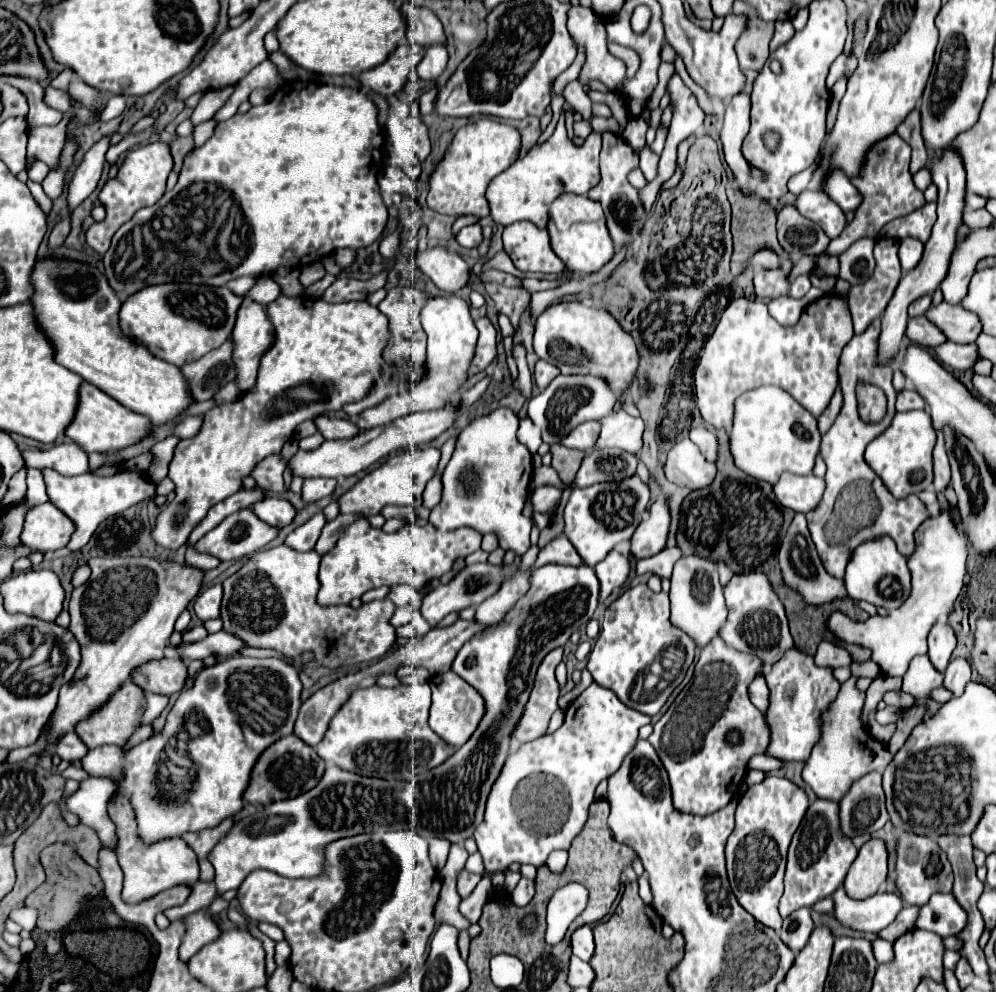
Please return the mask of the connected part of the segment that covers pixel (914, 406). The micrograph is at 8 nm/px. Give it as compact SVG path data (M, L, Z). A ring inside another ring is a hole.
M904 388L902 392L898 392L898 396L896 396L896 410L898 412L922 410L922 408L924 408L924 400L922 400L922 396L916 390Z

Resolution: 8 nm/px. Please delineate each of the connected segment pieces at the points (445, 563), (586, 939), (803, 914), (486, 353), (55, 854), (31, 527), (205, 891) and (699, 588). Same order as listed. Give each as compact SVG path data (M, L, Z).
M358 518L344 528L344 534L336 546L322 556L318 602L322 606L350 604L350 600L360 598L364 592L384 584L410 584L412 588L422 588L430 580L448 572L456 558L476 552L480 548L480 540L482 534L474 528L440 532L430 522L426 526L406 524L398 532L386 534L378 528L372 528L366 518Z
M580 926L572 934L572 954L588 962L594 952L594 938L592 938L592 928L590 926Z
M800 908L800 910L792 912L792 916L784 918L780 938L790 950L794 950L798 954L804 948L804 944L808 942L812 928L814 928L814 924L810 918L810 908Z
M488 318L476 320L476 328L478 328L478 342L476 342L476 352L474 352L472 364L468 368L470 376L482 372L496 356L496 330L490 324L490 320Z
M50 844L50 846L46 846L40 852L40 860L42 860L42 866L46 870L46 882L42 886L38 886L26 898L26 906L32 906L32 908L38 910L36 926L40 930L44 930L44 932L62 930L64 926L68 926L74 920L74 914L80 912L84 900L90 898L90 896L102 894L104 886L102 886L102 880L100 880L96 868L86 864L80 858L80 854L74 852L68 844Z
M44 502L28 510L20 540L34 550L48 552L64 548L72 532L72 520L68 520L68 516L60 512L52 502Z
M198 880L196 884L190 886L188 900L182 906L178 906L176 910L168 910L166 916L170 920L180 920L180 918L184 918L184 916L188 916L188 914L192 914L192 912L208 906L216 896L218 896L218 892L216 892L216 886L212 882Z
M686 556L676 562L672 574L670 602L672 602L672 612L670 612L672 626L688 634L698 648L704 648L712 638L718 636L728 616L728 608L722 596L722 586L718 582L716 564L712 560L704 560L698 556Z

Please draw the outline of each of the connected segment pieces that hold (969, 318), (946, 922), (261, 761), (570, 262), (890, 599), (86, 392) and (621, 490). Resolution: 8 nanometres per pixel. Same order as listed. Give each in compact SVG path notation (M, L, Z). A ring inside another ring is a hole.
M948 302L930 306L926 318L942 330L946 340L956 344L970 344L980 334L980 320L976 320L972 312L960 312L960 306L952 306Z
M932 894L930 900L920 906L916 928L930 930L938 936L956 936L960 928L964 928L966 912L956 904L952 894Z
M290 734L268 746L256 760L252 772L250 772L250 782L244 790L244 802L250 804L272 804L276 800L286 800L286 798L296 798L308 790L312 790L320 776L324 774L324 760L316 754L316 750L304 742L300 742L298 736Z
M578 194L558 196L550 204L546 230L550 234L550 246L554 254L572 272L584 272L584 274L596 272L614 256L614 244L612 244L612 238L608 236L604 212L600 204L596 204L588 196L578 196Z
M880 536L862 542L850 556L844 580L850 598L866 600L886 610L898 608L908 598L910 592L910 572L906 566L906 558L896 550L896 544L890 536Z
M82 382L78 390L76 414L64 434L86 452L118 452L136 444L146 434L150 434L152 426L154 424L148 418L138 416L136 412L128 412L122 404L112 400L108 394L104 394L96 386Z
M632 476L620 484L604 482L588 488L572 488L570 500L564 508L564 536L572 542L584 564L594 566L604 560L616 544L632 536L640 524L640 516L648 504L648 498L648 486L642 484L638 476Z

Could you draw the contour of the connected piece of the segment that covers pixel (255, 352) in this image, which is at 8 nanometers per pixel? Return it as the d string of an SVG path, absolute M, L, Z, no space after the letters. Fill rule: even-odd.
M244 298L236 328L232 332L232 362L236 368L236 386L240 392L246 392L254 386L260 356L272 346L272 322L264 316L264 306Z

